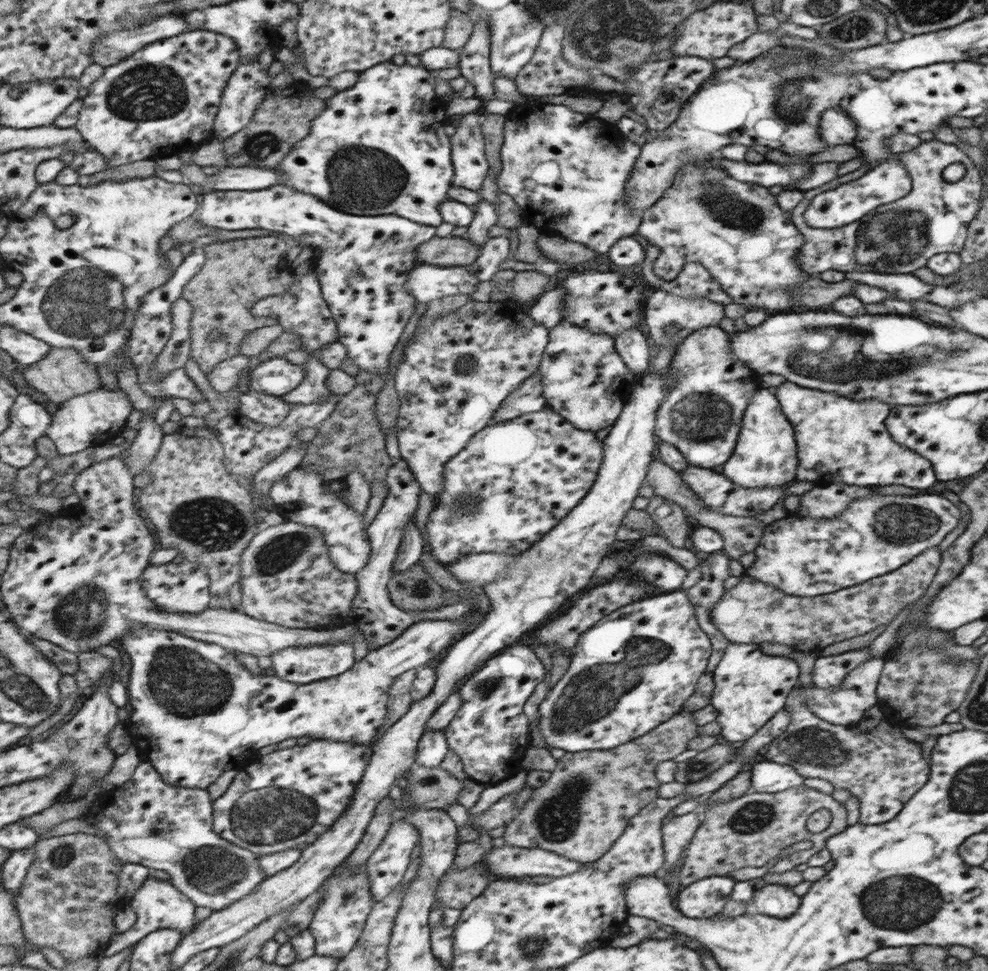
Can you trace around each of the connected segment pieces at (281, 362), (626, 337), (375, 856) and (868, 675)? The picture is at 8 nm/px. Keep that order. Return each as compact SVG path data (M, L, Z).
M277 356L264 361L251 372L248 390L258 390L266 394L284 397L306 380L306 367L292 364L290 360Z
M638 328L620 332L615 338L617 353L622 357L626 366L632 370L636 381L640 381L642 376L646 376L646 372L652 368L650 346L646 340L646 336Z
M401 819L390 825L388 834L366 862L366 874L375 903L387 897L404 878L419 840L418 830L408 820Z
M873 658L872 661L866 661L864 664L852 670L847 678L844 678L842 686L834 687L834 690L824 690L818 686L801 686L802 693L804 693L804 705L816 713L820 719L836 725L852 725L864 717L872 706L878 704L878 681L882 674L886 658Z

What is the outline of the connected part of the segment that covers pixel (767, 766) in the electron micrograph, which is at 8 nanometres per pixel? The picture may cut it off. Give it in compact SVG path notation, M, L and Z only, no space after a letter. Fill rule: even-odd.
M760 761L750 767L752 786L747 793L779 793L804 785L805 777L793 766Z

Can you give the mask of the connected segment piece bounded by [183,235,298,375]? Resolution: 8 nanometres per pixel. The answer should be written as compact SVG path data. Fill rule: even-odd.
M274 235L220 241L206 246L208 262L186 286L183 301L194 312L193 358L207 375L227 359L244 354L244 342L256 334L256 329L281 324L278 315L260 317L254 310L260 300L280 296L298 282L297 276L290 274L290 262L282 262L293 246ZM254 270L258 272L258 286L254 286ZM218 330L222 332L220 340L211 341L210 334Z

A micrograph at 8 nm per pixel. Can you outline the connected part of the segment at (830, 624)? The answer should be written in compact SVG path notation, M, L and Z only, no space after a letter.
M938 547L930 548L883 577L818 597L797 597L743 574L742 580L734 588L725 590L714 603L710 620L729 642L758 645L762 642L778 642L795 650L818 652L830 644L888 624L902 608L914 600L920 600L924 592L929 590L928 586L933 584L932 578L935 578L934 574L941 565L938 550Z

